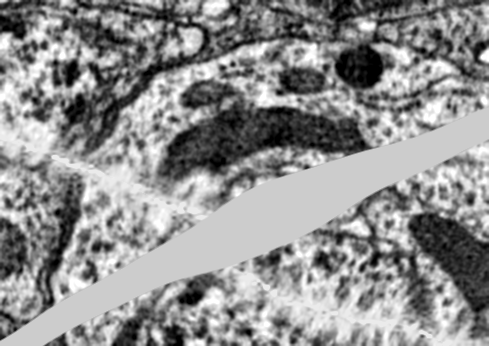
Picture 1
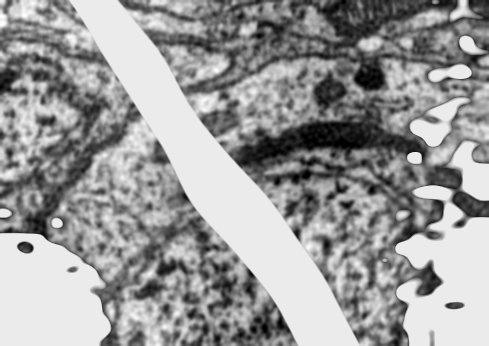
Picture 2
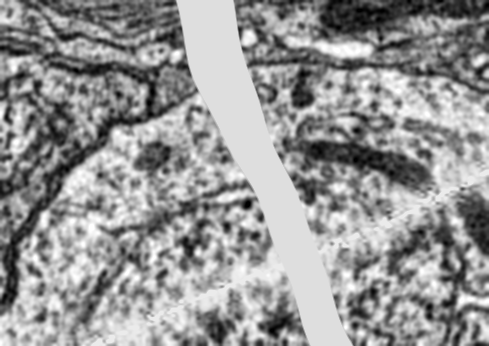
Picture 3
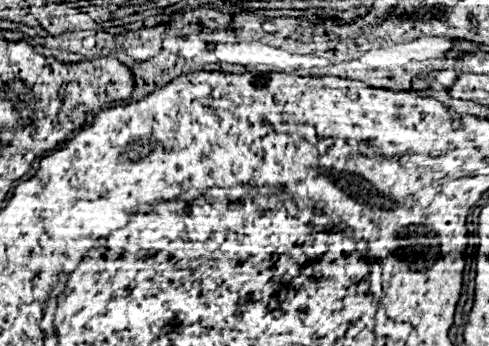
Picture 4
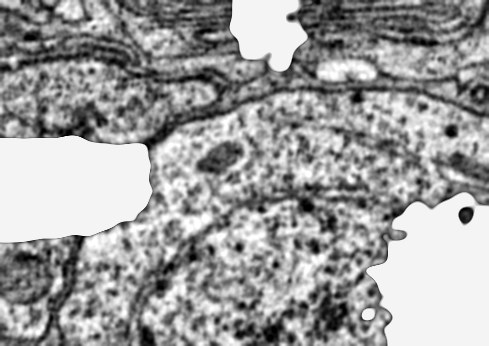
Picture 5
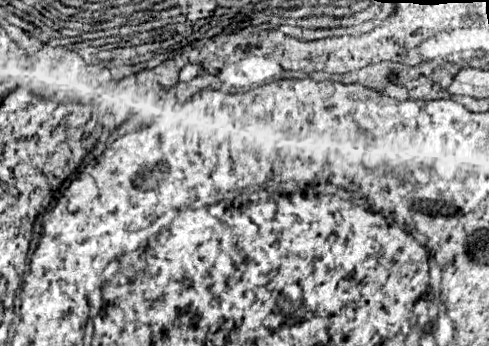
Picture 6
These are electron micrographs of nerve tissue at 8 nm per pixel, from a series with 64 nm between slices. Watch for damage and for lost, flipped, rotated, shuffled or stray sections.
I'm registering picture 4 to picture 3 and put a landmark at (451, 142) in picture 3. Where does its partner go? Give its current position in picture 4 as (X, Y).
(400, 155)

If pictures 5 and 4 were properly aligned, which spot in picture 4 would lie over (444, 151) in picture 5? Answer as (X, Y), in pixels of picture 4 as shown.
(357, 132)

